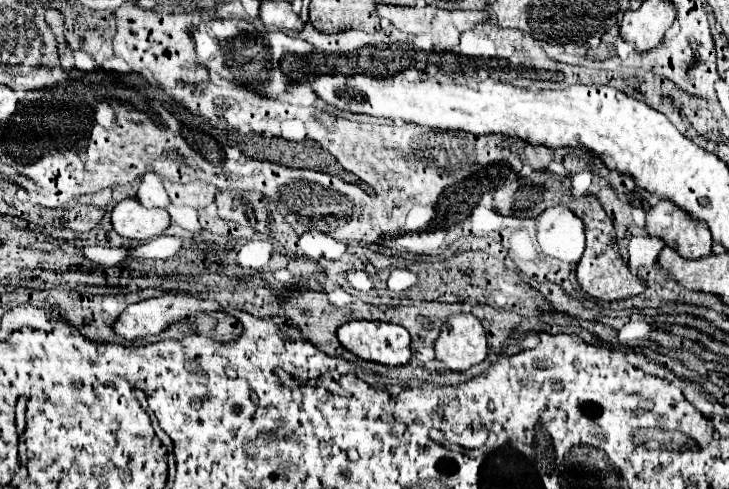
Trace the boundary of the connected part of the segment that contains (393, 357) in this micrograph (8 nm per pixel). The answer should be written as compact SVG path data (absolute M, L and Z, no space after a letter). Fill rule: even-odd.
M352 320L338 328L344 348L364 360L382 364L406 364L410 360L410 334L400 324Z

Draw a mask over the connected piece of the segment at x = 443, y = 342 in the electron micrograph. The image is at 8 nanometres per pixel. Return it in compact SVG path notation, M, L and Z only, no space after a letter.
M452 314L440 330L440 336L434 342L436 358L446 364L450 370L468 370L474 364L480 364L488 354L486 334L482 322L474 314Z

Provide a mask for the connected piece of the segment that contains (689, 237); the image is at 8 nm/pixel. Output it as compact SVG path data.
M658 202L646 214L646 230L652 236L664 238L684 258L702 258L712 250L712 236L706 222L690 218L686 210L678 210L674 202Z

